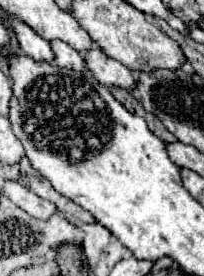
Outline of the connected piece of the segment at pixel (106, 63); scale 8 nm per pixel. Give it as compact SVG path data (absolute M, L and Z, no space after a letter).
M98 47L84 51L84 61L86 61L86 67L92 71L94 79L100 81L102 85L106 85L106 87L118 85L122 89L134 91L134 73L120 61L108 57Z

